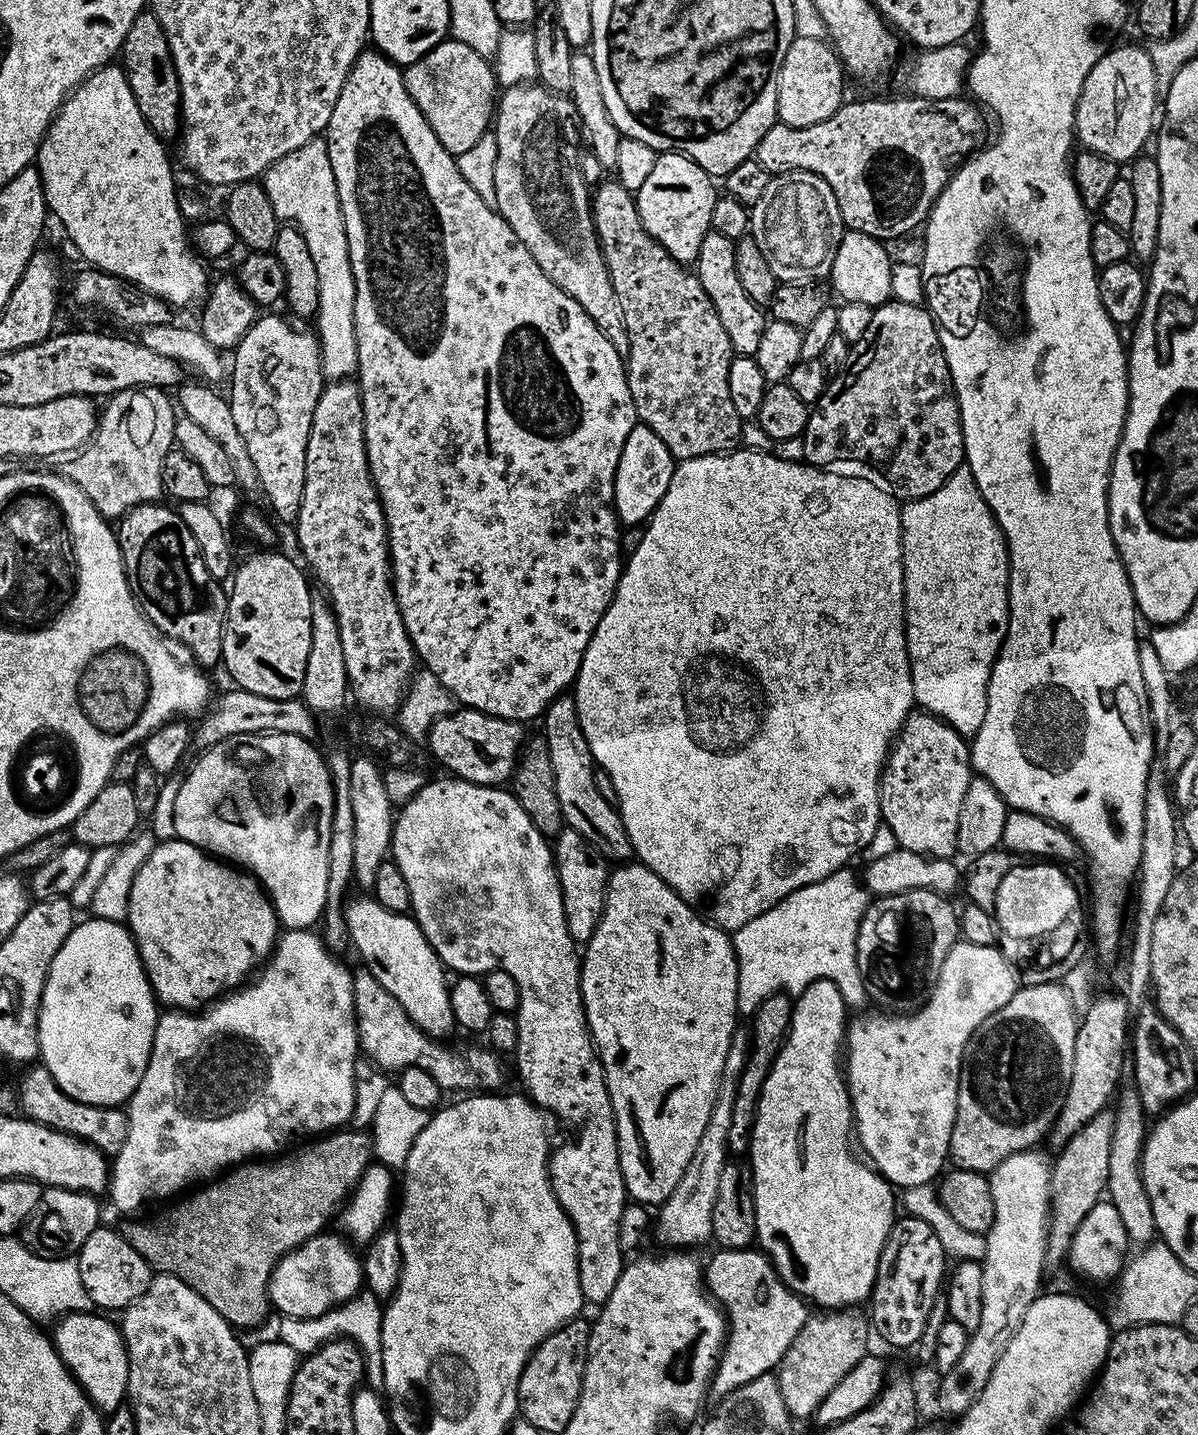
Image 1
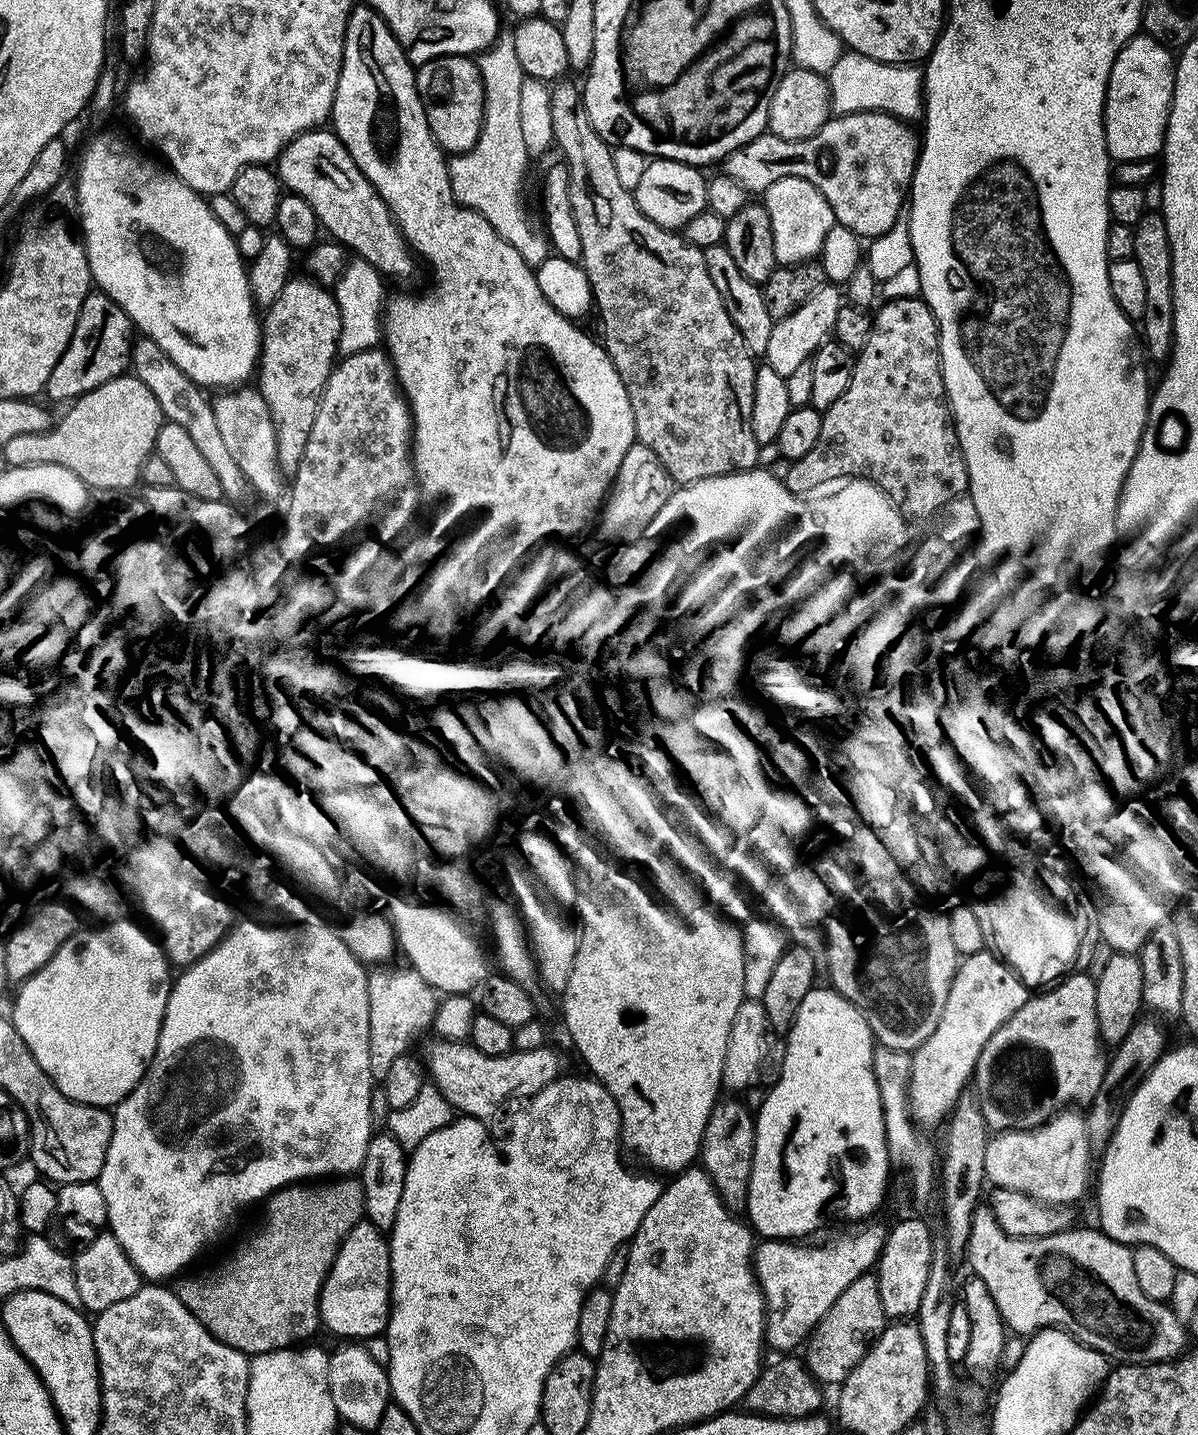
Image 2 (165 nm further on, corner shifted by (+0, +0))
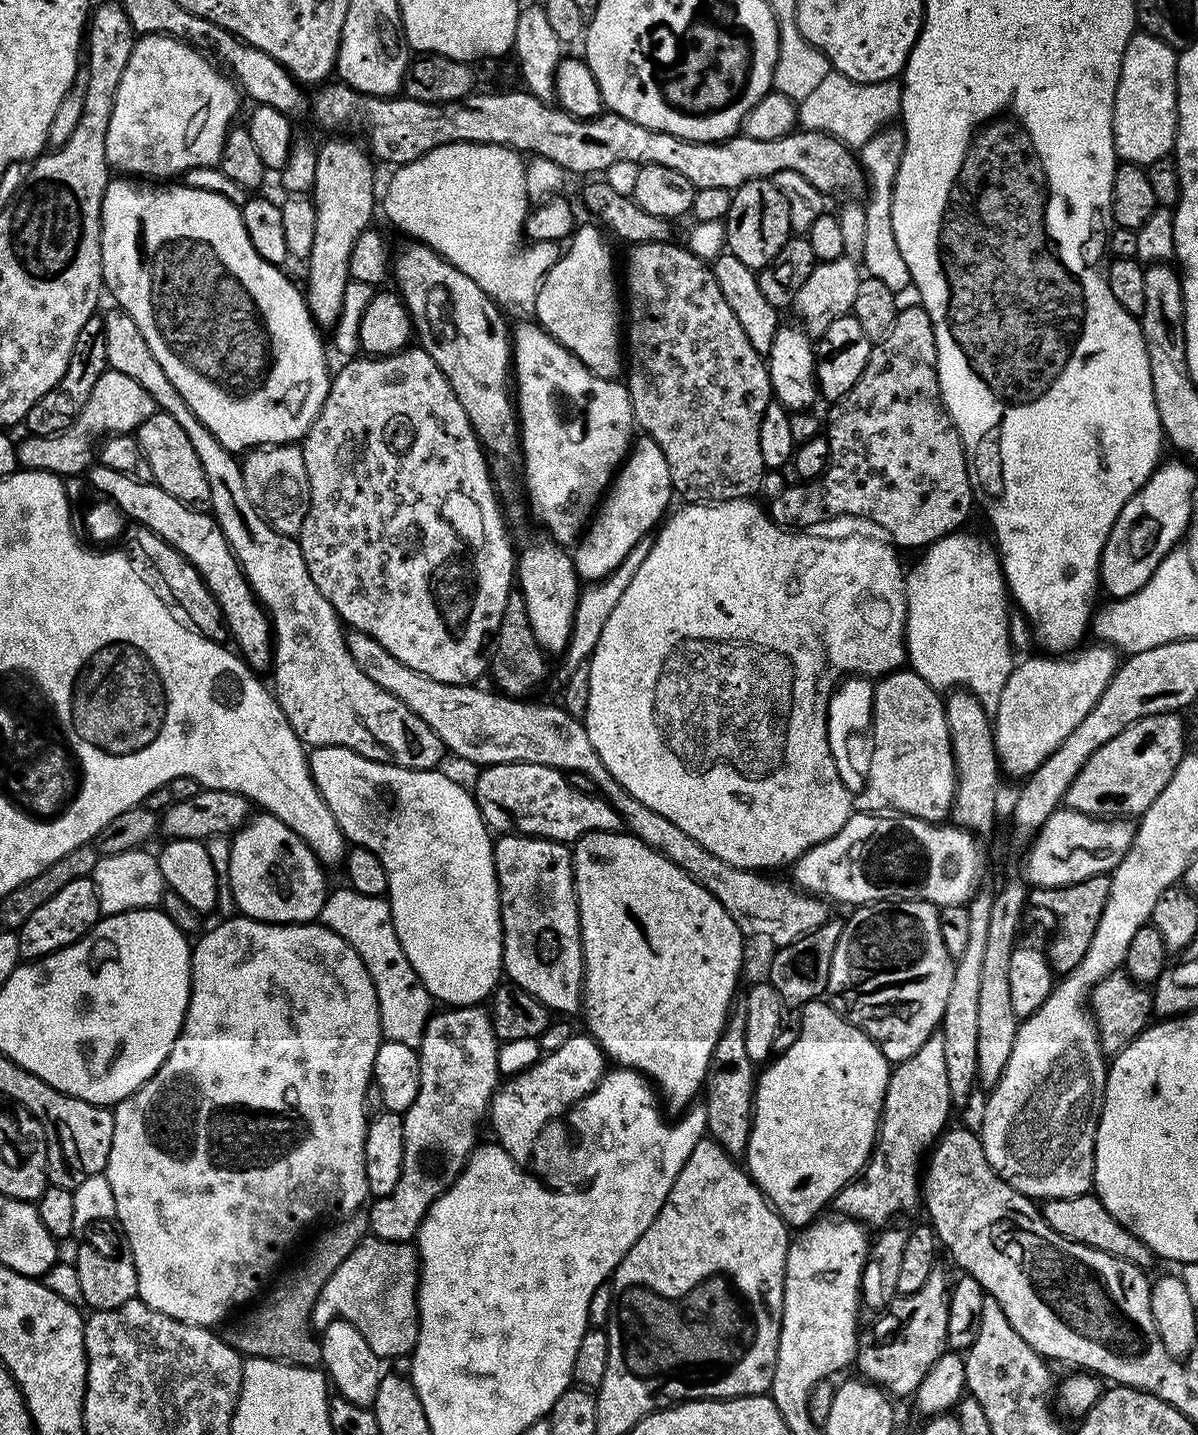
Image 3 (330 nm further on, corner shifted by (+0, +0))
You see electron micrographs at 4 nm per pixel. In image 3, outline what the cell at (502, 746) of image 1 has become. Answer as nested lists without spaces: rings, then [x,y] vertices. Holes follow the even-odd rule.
[[[113,310],[109,316],[103,317],[104,341],[106,342],[107,367],[118,374],[126,374],[154,398],[159,411],[170,414],[182,430],[186,430],[186,438],[194,446],[198,453],[198,462],[202,462],[202,471],[206,473],[206,482],[210,482],[210,505],[211,515],[216,517],[218,526],[230,546],[230,550],[236,555],[236,560],[240,564],[240,569],[244,571],[246,582],[252,588],[252,593],[260,602],[260,607],[268,613],[268,618],[272,626],[274,637],[274,663],[270,669],[270,677],[276,683],[274,695],[276,701],[280,703],[281,710],[286,714],[294,734],[298,734],[301,744],[309,749],[325,748],[326,746],[342,746],[354,750],[371,760],[383,759],[394,763],[400,768],[417,768],[423,772],[436,770],[441,767],[440,759],[446,756],[444,744],[394,694],[382,690],[378,682],[366,678],[362,670],[358,670],[358,662],[350,658],[350,650],[346,639],[346,628],[339,616],[336,608],[330,606],[330,602],[314,586],[314,578],[310,578],[310,570],[306,570],[306,558],[302,558],[299,539],[291,536],[284,536],[278,530],[274,530],[260,516],[260,511],[250,502],[250,494],[246,494],[246,478],[241,461],[233,453],[224,449],[222,442],[198,422],[194,410],[186,406],[186,398],[174,390],[174,382],[166,378],[166,370],[158,366],[158,358],[150,354],[150,346],[146,346],[146,338],[142,338],[142,330],[134,326],[134,318],[130,318],[125,312]]]

